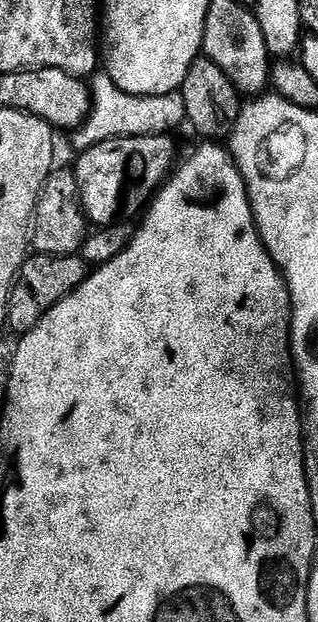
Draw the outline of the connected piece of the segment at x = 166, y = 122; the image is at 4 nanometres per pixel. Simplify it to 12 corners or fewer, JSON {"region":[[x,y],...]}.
{"region":[[89,79],[90,115],[75,151],[113,138],[173,135],[187,125],[181,92],[129,94]]}

